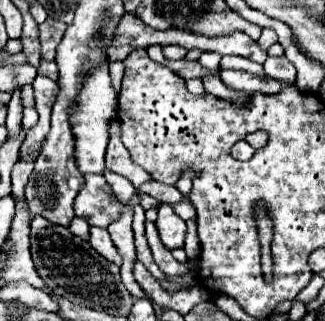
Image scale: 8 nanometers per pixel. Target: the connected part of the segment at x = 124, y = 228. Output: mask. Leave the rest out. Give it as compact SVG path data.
M130 202L130 205L125 205L121 213L121 219L111 223L107 227L115 247L119 247L119 253L123 257L123 265L121 265L121 281L127 287L127 291L133 297L145 297L145 293L141 291L141 287L137 285L137 281L133 279L133 259L135 259L135 247L133 247L133 210L132 206L136 202Z

